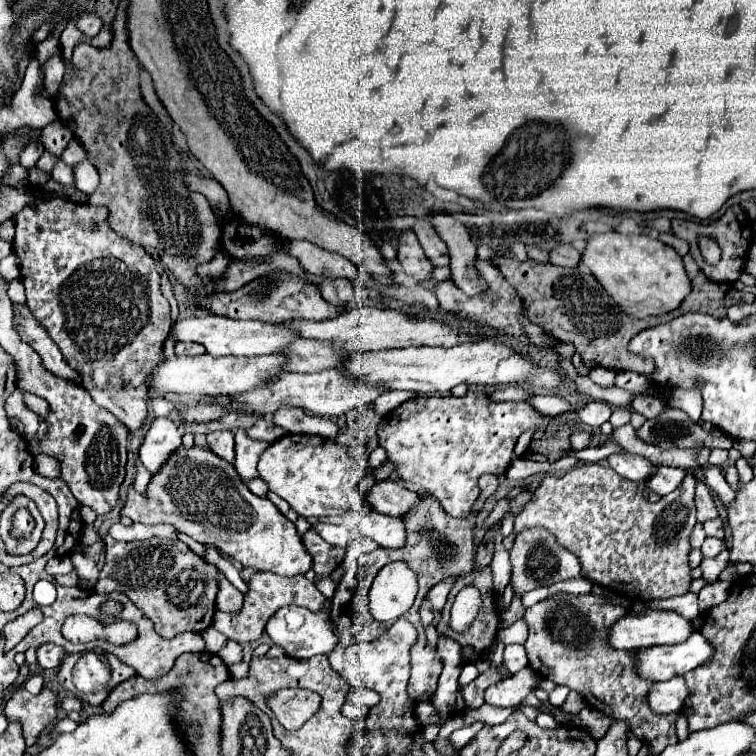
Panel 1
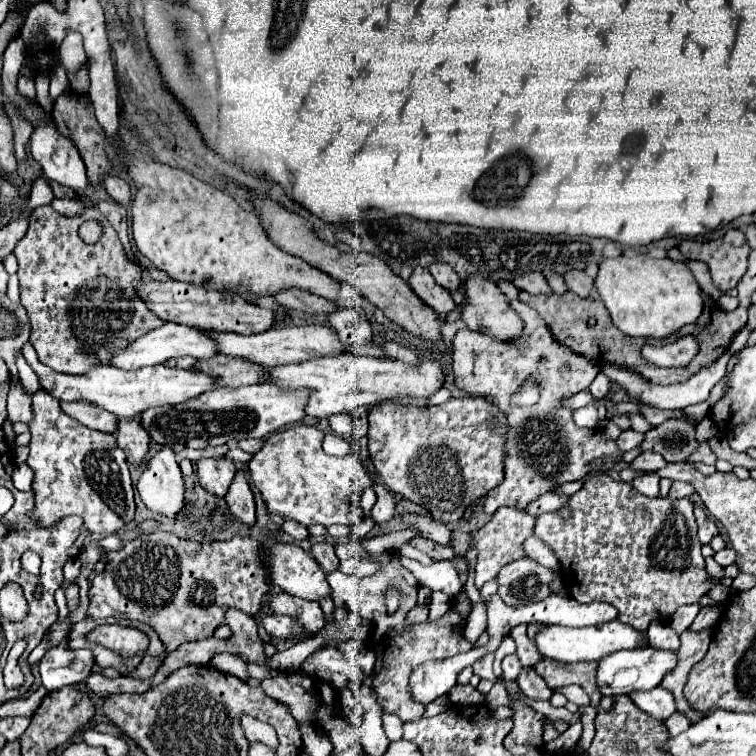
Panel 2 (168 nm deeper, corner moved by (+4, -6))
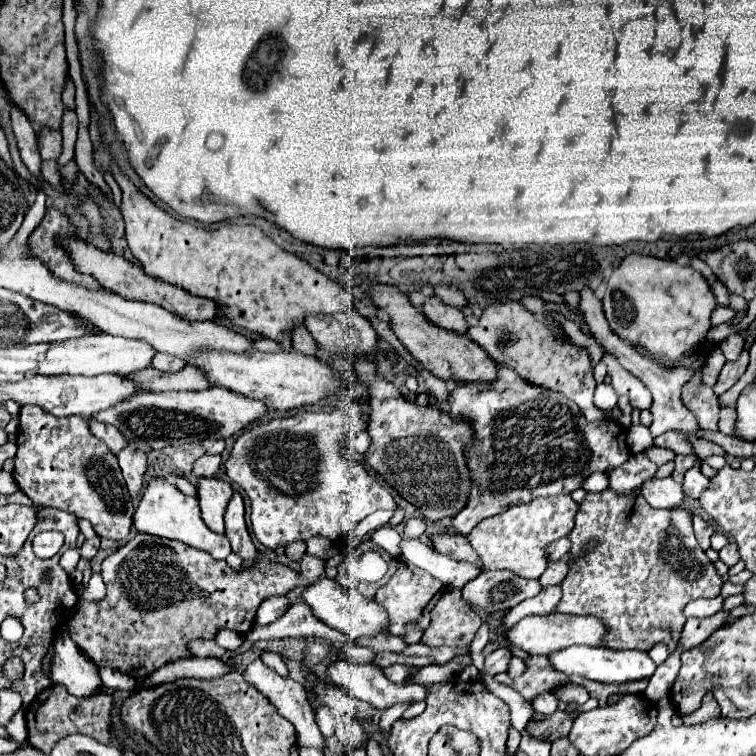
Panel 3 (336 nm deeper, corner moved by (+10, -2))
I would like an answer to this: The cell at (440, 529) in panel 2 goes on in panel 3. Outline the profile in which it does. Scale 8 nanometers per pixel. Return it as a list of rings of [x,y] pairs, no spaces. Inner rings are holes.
[[[436,532],[430,538],[432,538],[432,544],[434,544],[434,548],[438,552],[448,554],[450,558],[468,560],[468,562],[480,566],[480,560],[478,560],[476,552],[472,550],[472,546],[468,544],[466,536],[462,536],[462,534],[448,534],[448,532]]]

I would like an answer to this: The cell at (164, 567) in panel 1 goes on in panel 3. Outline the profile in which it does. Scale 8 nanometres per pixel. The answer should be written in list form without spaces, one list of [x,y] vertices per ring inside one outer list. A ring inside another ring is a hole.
[[[140,532],[128,544],[120,546],[116,552],[104,558],[102,578],[106,584],[106,596],[98,602],[80,600],[76,608],[70,612],[68,626],[72,632],[72,640],[98,666],[116,668],[132,676],[134,680],[144,680],[160,666],[190,656],[186,644],[194,638],[214,638],[220,628],[230,628],[234,632],[246,634],[246,630],[252,630],[254,614],[264,600],[272,596],[282,596],[296,586],[312,584],[324,574],[324,571],[325,561],[308,553],[301,560],[300,575],[286,564],[264,558],[262,552],[258,552],[252,566],[234,570],[226,564],[226,560],[216,560],[206,550],[192,548],[178,540],[168,540]]]

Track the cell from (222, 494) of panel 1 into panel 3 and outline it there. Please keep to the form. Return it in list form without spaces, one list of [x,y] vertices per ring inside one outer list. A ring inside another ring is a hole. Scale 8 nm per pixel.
[[[320,576],[316,582],[312,582],[304,588],[302,598],[312,608],[316,618],[326,622],[330,628],[342,630],[352,640],[362,638],[362,636],[376,636],[378,632],[386,632],[386,624],[388,624],[386,612],[374,600],[364,598],[358,590],[350,590],[350,588],[340,586],[340,582],[334,578]]]

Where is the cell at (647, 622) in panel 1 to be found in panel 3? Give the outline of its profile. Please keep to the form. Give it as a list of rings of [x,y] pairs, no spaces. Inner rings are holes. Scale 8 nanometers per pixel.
[[[548,614],[548,616],[526,616],[522,618],[508,634],[506,638],[526,650],[528,654],[552,654],[564,648],[570,648],[572,644],[586,644],[586,646],[600,646],[604,642],[604,636],[608,634],[604,622],[596,616],[572,616],[572,614]]]

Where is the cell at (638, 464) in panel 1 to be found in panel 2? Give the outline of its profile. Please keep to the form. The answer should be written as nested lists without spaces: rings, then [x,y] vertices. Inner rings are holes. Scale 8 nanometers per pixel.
[[[644,474],[644,476],[638,476],[634,478],[634,482],[630,482],[638,492],[642,492],[644,496],[650,496],[650,498],[658,498],[660,496],[660,486],[658,486],[660,478],[654,476],[654,474]]]

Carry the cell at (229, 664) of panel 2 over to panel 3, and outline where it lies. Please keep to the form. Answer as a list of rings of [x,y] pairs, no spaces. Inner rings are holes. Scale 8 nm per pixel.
[[[256,658],[252,664],[248,664],[248,668],[244,670],[244,680],[246,680],[248,684],[260,688],[260,692],[262,692],[268,700],[272,700],[272,704],[276,706],[276,710],[278,710],[284,718],[288,718],[288,720],[294,724],[294,728],[298,730],[298,742],[300,742],[302,746],[314,746],[314,748],[318,748],[318,750],[322,750],[322,752],[326,750],[326,740],[324,740],[322,732],[318,730],[318,726],[316,726],[316,722],[314,722],[314,710],[312,710],[312,706],[310,706],[310,700],[308,700],[306,690],[304,690],[302,684],[298,684],[298,682],[292,680],[292,678],[282,678],[282,676],[278,676],[278,674],[276,674],[272,668],[268,668],[260,658]]]

